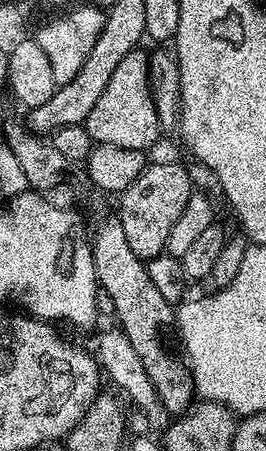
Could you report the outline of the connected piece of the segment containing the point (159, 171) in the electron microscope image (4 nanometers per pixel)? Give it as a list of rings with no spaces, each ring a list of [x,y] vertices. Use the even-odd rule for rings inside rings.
[[[158,161],[155,165],[154,162],[147,164],[146,170],[139,175],[136,183],[132,183],[132,187],[128,187],[120,194],[117,198],[116,215],[124,227],[124,236],[128,238],[128,247],[132,247],[132,251],[136,251],[138,258],[147,262],[166,252],[168,235],[172,231],[172,227],[176,227],[176,219],[180,219],[181,213],[184,212],[184,206],[188,204],[190,194],[193,192],[195,192],[195,188],[190,182],[190,170],[185,164],[182,166],[177,165],[174,161]]]

